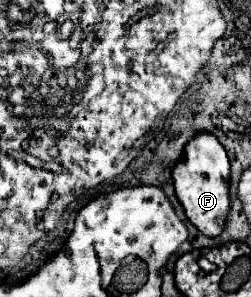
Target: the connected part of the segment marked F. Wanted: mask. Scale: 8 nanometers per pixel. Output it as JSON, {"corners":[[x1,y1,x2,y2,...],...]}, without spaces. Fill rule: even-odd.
{"corners":[[196,134,190,144,184,148,184,158,174,166,172,172,174,188,180,204,184,206,186,218,208,238,216,238,222,234,226,216,230,210,230,162,224,152,224,146,212,134]]}

